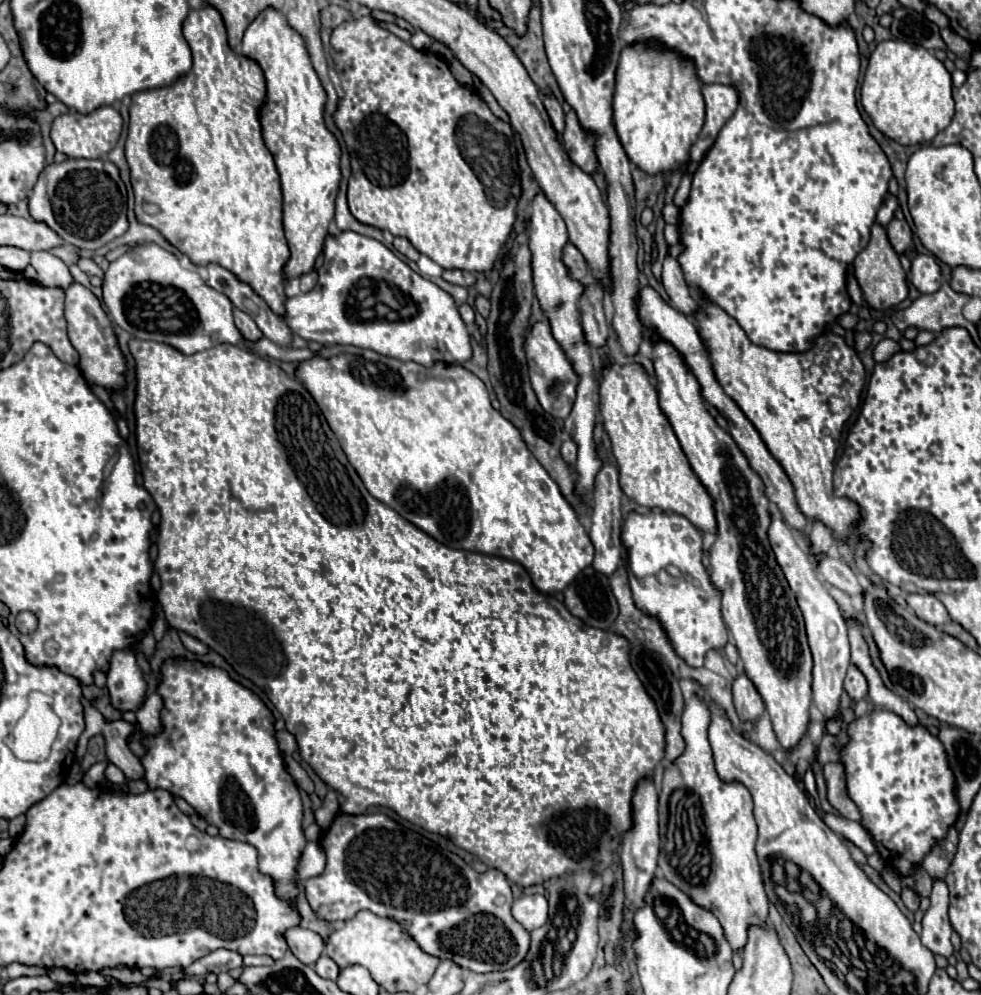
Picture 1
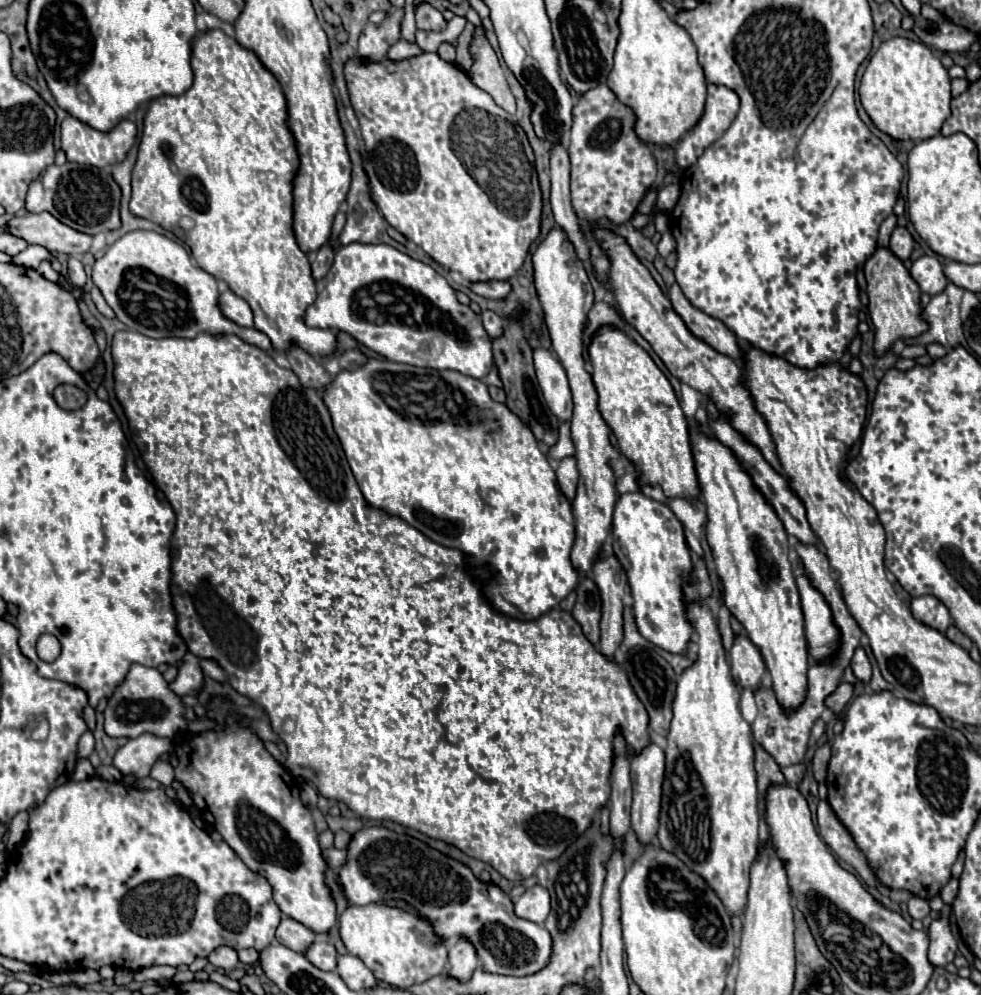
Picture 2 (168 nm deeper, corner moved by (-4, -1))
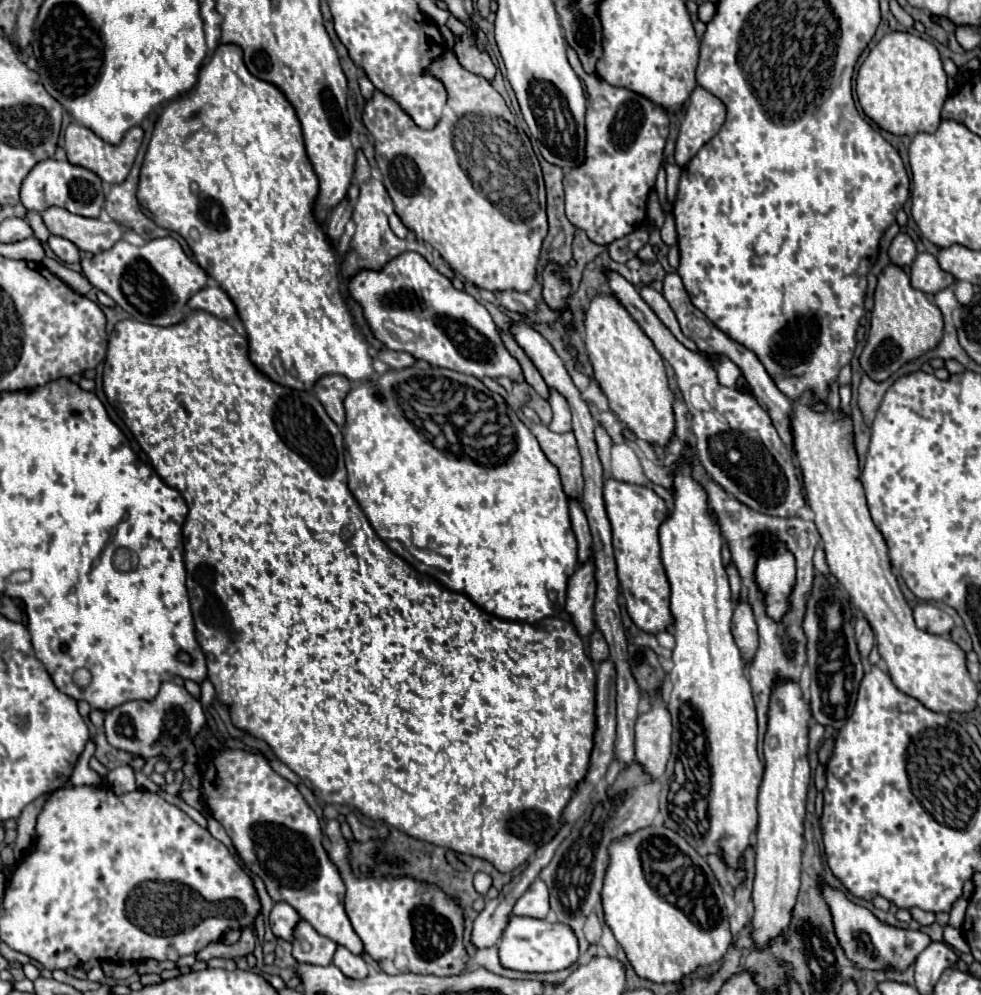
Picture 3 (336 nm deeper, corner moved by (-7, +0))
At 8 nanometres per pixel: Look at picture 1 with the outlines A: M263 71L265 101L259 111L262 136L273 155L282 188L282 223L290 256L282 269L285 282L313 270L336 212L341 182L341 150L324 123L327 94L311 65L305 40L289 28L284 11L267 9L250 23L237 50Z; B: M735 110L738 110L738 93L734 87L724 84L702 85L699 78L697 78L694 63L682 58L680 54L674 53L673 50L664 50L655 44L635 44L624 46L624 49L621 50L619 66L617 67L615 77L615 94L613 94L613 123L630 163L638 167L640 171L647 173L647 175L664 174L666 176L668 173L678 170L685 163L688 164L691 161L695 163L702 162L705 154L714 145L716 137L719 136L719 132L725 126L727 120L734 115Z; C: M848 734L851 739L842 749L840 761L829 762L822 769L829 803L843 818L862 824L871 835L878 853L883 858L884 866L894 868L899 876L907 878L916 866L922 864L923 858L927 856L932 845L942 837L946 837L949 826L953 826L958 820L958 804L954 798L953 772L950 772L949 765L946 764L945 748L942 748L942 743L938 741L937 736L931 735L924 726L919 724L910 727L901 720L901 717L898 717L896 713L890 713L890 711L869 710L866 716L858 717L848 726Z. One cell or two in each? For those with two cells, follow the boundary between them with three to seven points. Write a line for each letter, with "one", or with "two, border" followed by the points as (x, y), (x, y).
A: one
B: two, border (702, 85), (700, 93), (705, 105), (705, 116), (702, 127), (690, 147), (690, 161)
C: two, border (839, 761), (844, 765), (847, 794), (860, 811), (862, 823)

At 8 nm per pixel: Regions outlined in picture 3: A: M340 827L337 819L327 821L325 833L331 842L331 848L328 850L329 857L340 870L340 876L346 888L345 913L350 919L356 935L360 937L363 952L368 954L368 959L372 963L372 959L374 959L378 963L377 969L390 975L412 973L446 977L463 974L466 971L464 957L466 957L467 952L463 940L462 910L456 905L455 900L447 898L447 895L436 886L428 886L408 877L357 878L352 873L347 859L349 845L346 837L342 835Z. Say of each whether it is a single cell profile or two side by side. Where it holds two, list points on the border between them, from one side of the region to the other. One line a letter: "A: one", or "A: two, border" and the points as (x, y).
A: one

